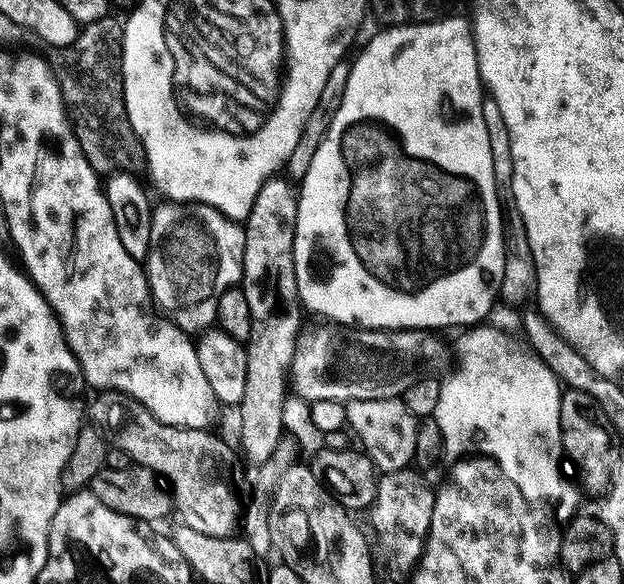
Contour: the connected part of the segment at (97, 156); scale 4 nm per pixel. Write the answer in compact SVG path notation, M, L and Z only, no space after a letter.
M107 17L85 24L76 41L61 48L57 55L59 63L54 63L52 70L62 90L62 102L66 104L74 136L88 157L88 165L92 165L99 177L143 170L146 153L128 121L122 96L122 23Z

